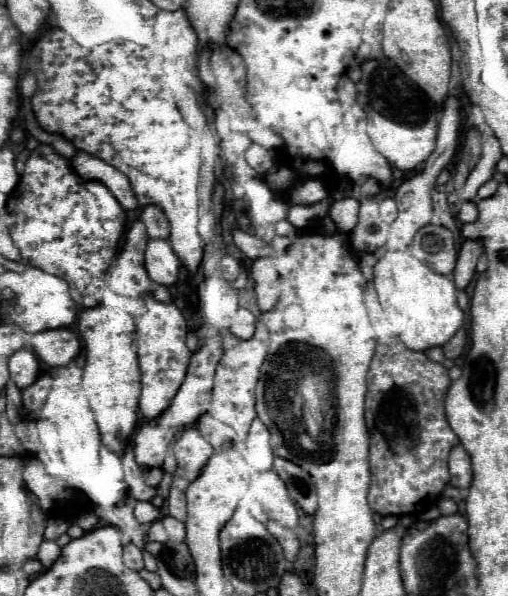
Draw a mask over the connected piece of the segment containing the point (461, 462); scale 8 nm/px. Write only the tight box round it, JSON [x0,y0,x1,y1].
[448,445,472,489]

